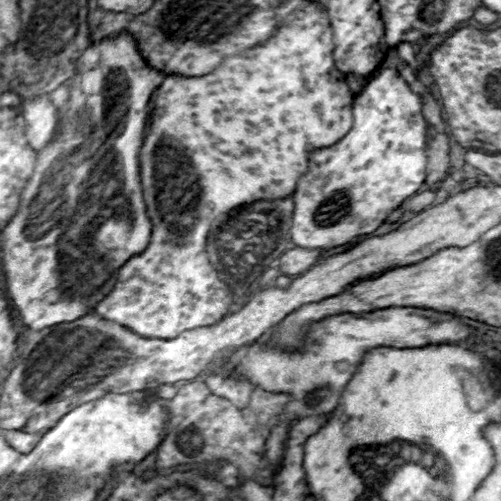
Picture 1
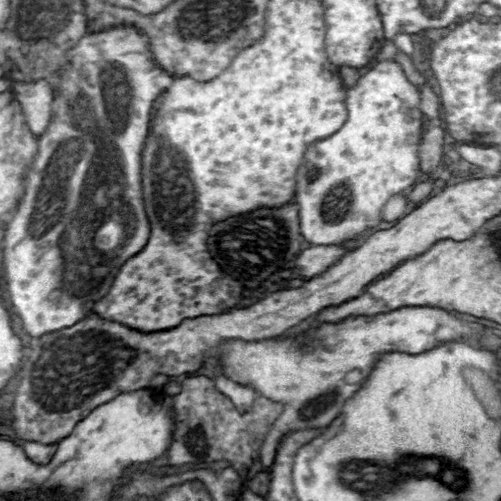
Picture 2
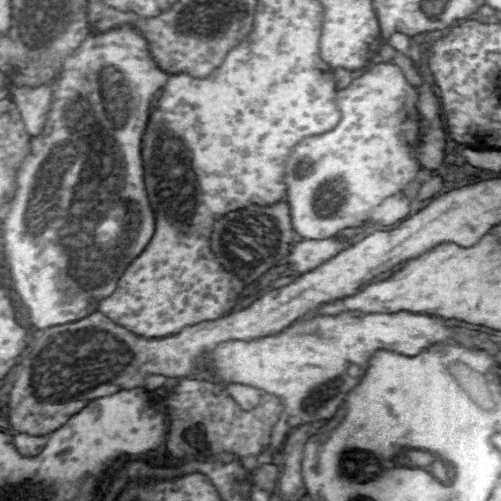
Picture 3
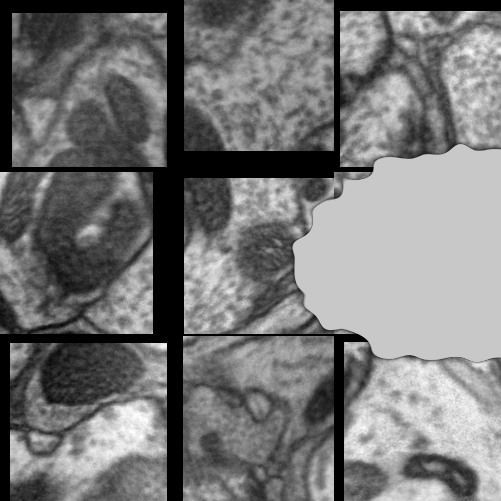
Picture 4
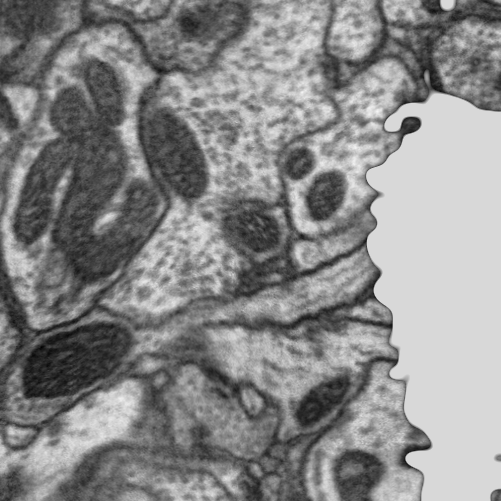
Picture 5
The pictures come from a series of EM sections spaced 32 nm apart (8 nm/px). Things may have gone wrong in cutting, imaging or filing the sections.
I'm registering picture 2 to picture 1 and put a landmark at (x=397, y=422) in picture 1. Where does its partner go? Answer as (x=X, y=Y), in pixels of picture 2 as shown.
(x=408, y=435)

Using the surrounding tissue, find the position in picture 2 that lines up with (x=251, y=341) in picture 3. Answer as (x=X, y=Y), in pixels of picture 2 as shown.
(x=251, y=340)

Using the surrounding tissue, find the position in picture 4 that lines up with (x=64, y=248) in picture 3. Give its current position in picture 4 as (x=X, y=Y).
(x=42, y=252)

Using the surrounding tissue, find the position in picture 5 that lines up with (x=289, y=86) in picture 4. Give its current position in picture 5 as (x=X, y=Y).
(x=273, y=98)

